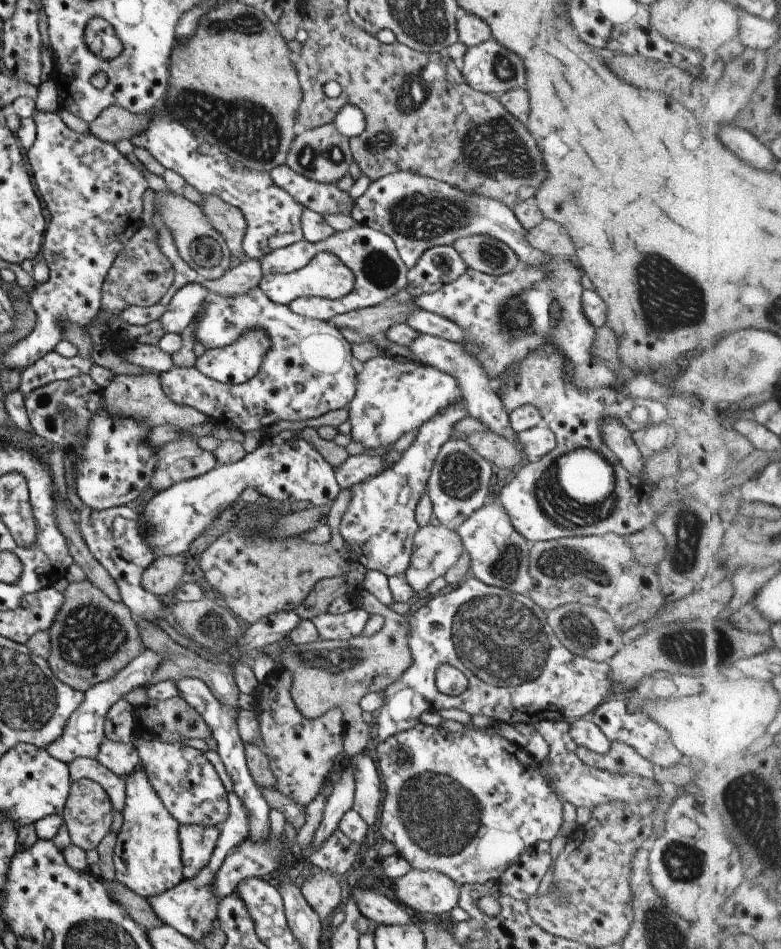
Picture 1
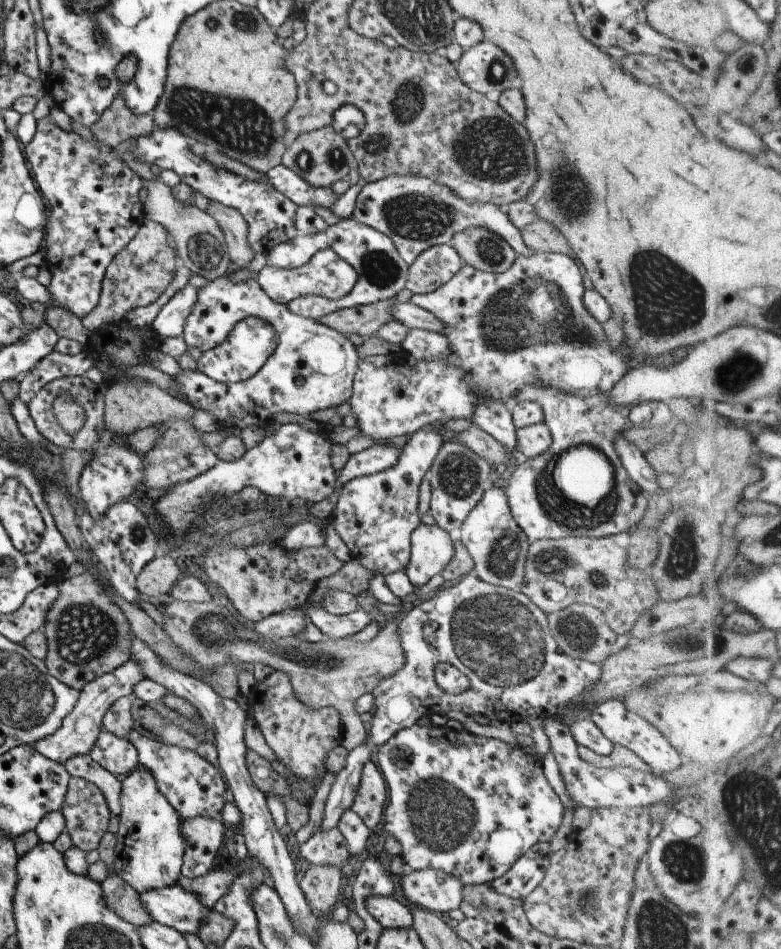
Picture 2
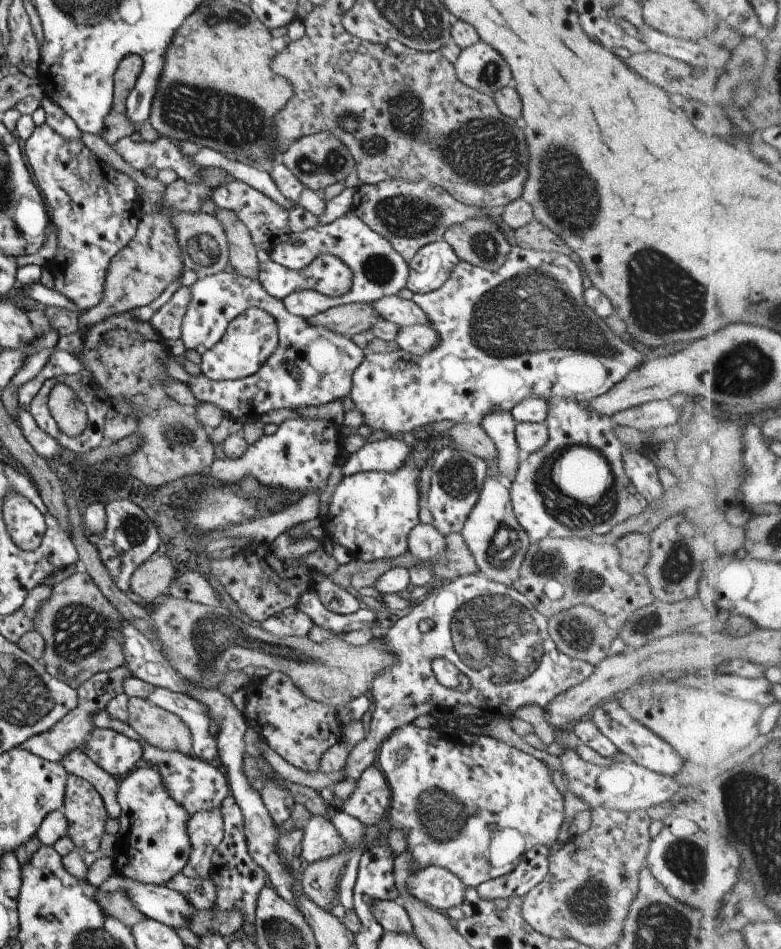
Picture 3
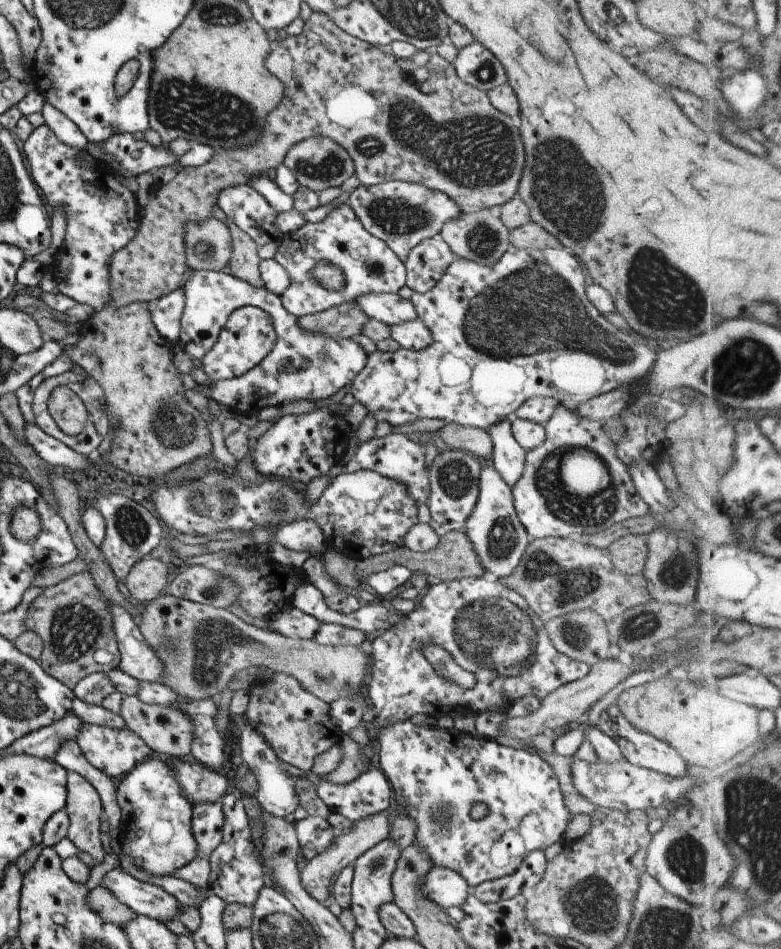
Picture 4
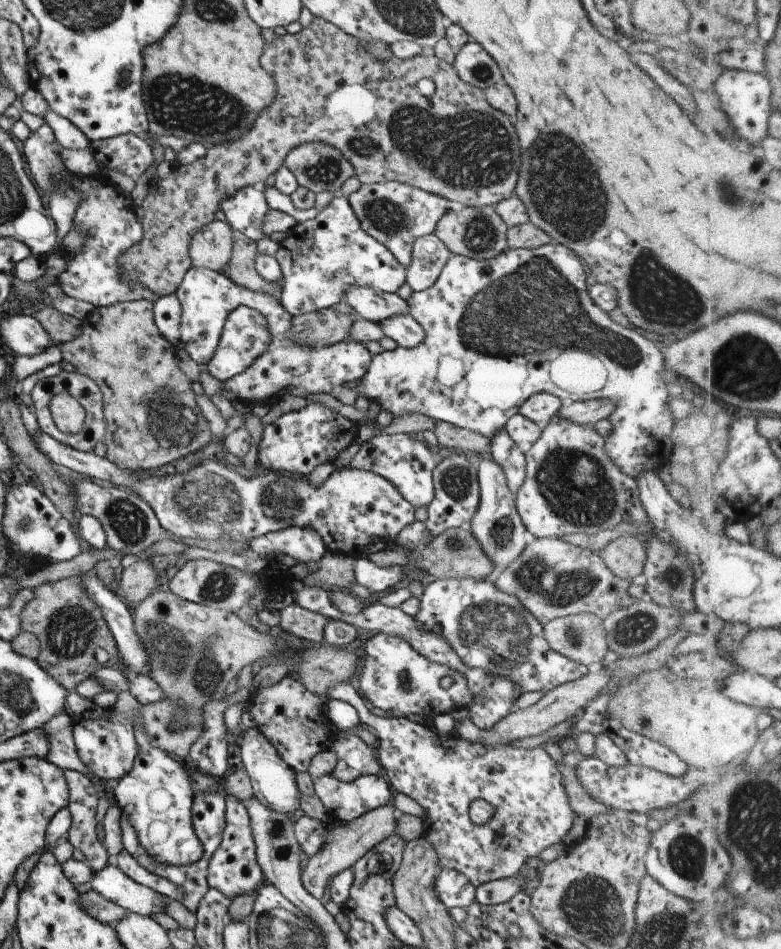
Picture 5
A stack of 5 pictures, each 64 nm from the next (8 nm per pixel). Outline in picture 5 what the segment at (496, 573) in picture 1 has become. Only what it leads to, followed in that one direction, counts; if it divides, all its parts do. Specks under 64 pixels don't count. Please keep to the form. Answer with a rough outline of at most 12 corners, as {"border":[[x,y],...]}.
{"border":[[479,458],[469,532],[493,568],[525,548],[499,463]]}

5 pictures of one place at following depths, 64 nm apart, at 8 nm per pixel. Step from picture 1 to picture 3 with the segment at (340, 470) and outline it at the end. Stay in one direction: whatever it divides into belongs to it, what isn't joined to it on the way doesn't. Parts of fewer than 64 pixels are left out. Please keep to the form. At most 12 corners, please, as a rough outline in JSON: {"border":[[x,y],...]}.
{"border":[[401,440],[367,442],[345,456],[341,472],[395,472],[415,455]]}

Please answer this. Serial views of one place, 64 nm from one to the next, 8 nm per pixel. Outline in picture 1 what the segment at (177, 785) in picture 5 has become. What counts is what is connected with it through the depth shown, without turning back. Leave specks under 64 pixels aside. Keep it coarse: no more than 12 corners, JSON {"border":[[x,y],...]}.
{"border":[[143,770],[125,778],[115,880],[137,897],[182,882],[180,825]]}

